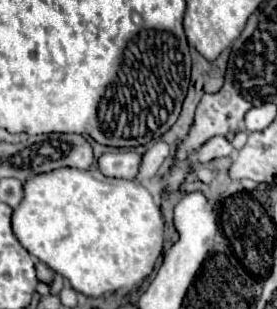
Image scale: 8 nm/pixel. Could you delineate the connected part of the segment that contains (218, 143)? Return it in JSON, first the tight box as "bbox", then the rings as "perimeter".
{"bbox":[197,136,233,162],"perimeter":[[[215,136],[211,140],[207,140],[205,144],[201,144],[201,148],[197,150],[197,160],[199,162],[211,162],[213,158],[223,158],[223,156],[231,156],[233,154],[233,146],[231,142],[227,142],[223,136]]]}

